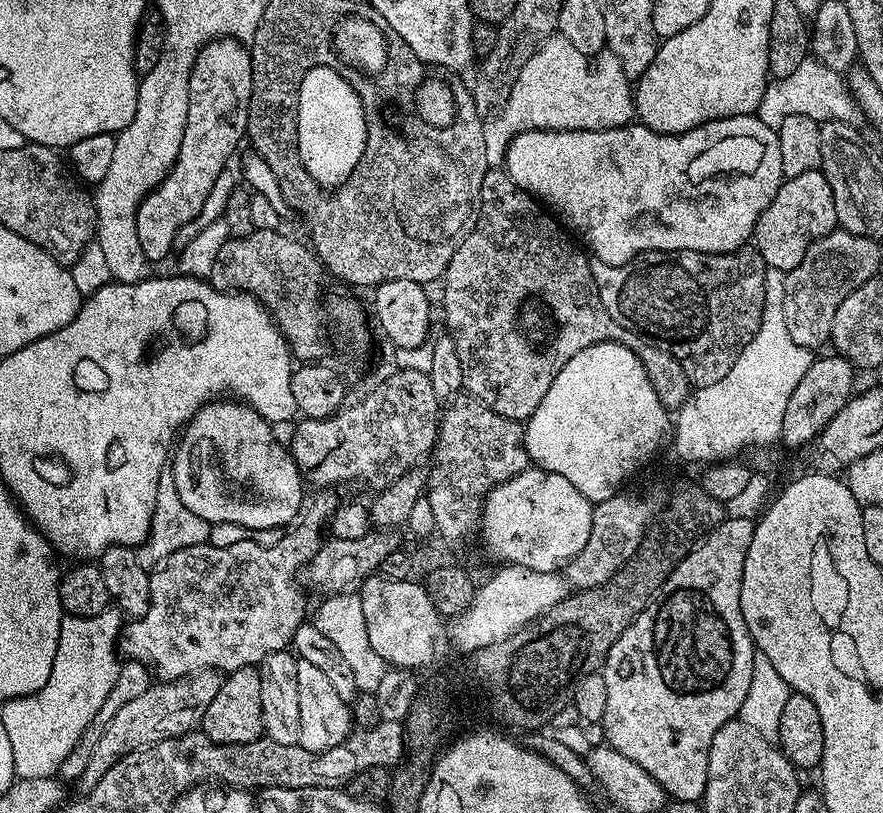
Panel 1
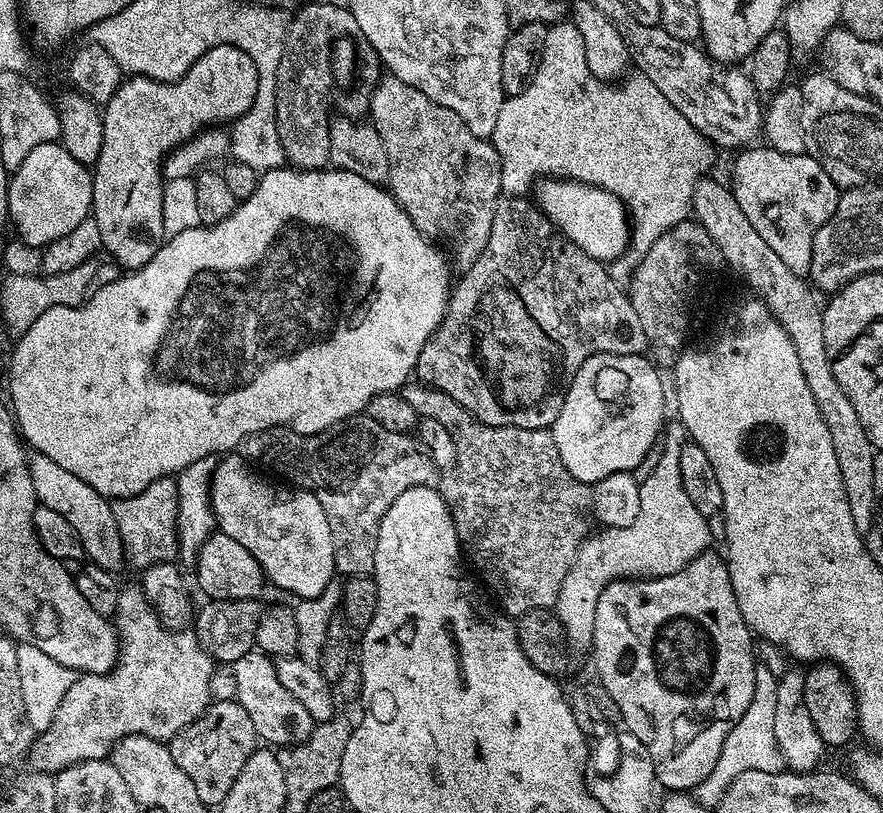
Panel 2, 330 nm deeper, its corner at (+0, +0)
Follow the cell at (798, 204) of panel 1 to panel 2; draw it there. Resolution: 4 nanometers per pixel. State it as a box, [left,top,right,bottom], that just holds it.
[730,146,841,276]

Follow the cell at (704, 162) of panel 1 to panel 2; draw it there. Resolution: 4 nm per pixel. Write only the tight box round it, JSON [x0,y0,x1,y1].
[534,178,630,262]

